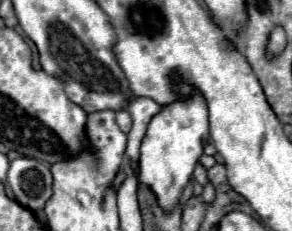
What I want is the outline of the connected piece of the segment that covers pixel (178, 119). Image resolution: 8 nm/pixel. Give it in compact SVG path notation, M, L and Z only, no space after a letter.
M176 83L176 91L190 97L182 97L162 107L162 111L152 117L140 147L140 183L154 191L164 213L172 213L178 207L182 191L188 185L208 141L208 109L204 97L184 83Z

